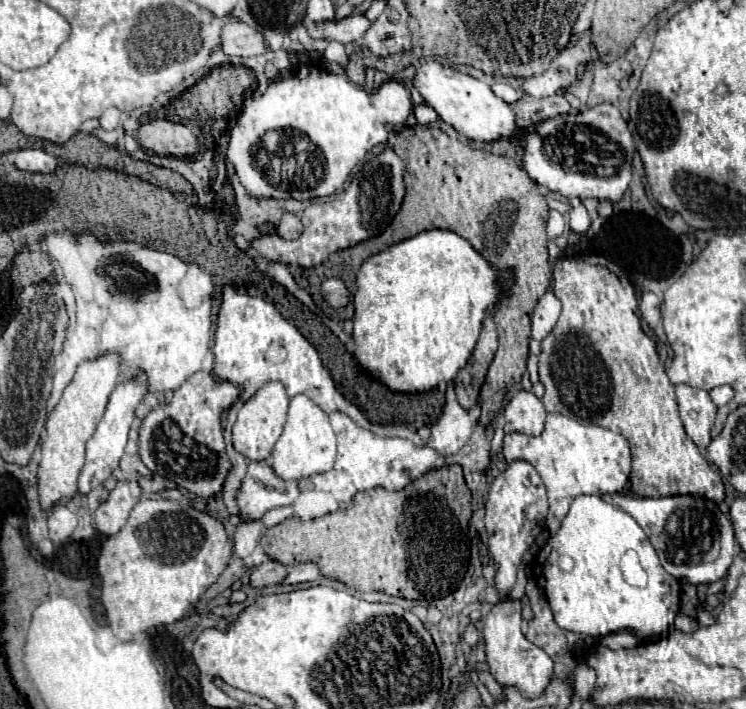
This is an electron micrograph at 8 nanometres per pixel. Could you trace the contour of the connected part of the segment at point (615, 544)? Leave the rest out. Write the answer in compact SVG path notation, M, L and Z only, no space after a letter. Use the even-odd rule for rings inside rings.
M583 494L573 500L559 530L538 553L533 576L547 596L557 626L569 632L605 636L619 630L633 630L637 638L645 640L667 632L679 610L681 586L676 578L663 570L657 552L641 526L627 512L615 508L597 494ZM565 554L573 560L571 572L563 570Z

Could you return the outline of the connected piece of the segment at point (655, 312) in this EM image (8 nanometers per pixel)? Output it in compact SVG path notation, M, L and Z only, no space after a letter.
M643 292L641 296L641 316L643 320L649 324L651 330L657 328L657 324L661 322L661 312L659 312L659 298L653 292Z

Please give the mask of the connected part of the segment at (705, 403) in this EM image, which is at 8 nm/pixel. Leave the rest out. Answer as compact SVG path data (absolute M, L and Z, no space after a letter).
M677 384L675 394L677 394L679 414L681 414L687 436L701 450L705 450L707 444L711 442L709 432L717 416L717 406L711 402L709 392L687 386L687 384Z

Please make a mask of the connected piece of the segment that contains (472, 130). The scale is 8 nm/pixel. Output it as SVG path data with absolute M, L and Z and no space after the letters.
M425 62L421 68L417 68L413 86L419 90L425 104L431 106L445 124L451 124L461 136L469 140L493 142L501 136L521 136L521 130L515 126L515 114L509 104L497 98L485 82L475 80L469 74L463 74L439 62Z

